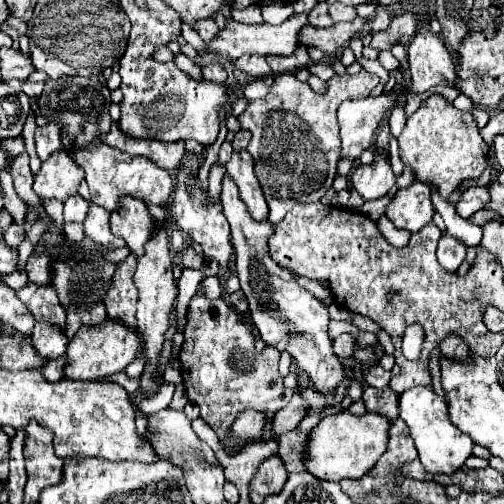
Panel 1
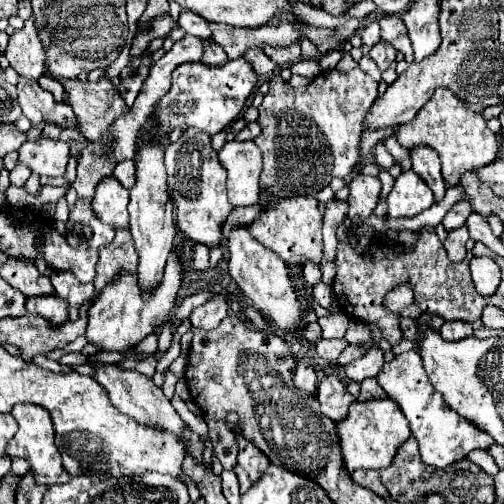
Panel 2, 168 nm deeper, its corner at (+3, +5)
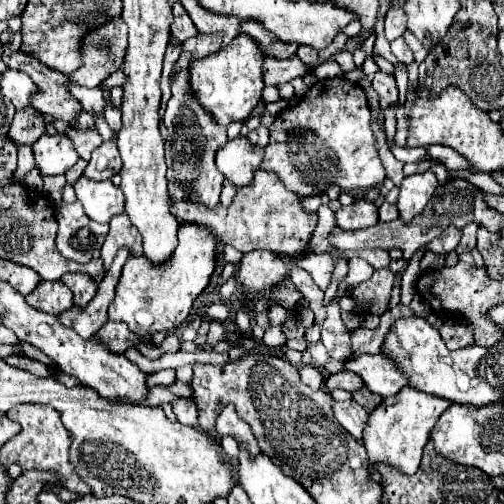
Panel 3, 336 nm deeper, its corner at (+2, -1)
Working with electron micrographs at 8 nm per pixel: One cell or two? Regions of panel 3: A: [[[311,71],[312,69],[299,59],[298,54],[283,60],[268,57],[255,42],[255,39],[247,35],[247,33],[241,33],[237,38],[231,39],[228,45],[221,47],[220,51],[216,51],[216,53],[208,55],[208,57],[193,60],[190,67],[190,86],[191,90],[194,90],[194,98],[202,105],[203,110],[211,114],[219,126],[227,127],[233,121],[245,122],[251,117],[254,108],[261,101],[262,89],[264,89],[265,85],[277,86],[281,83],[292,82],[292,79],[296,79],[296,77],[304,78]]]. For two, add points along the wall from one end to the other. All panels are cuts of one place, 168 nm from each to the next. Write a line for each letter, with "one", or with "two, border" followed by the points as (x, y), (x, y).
A: two, border (266, 56), (262, 60), (262, 78), (265, 84)

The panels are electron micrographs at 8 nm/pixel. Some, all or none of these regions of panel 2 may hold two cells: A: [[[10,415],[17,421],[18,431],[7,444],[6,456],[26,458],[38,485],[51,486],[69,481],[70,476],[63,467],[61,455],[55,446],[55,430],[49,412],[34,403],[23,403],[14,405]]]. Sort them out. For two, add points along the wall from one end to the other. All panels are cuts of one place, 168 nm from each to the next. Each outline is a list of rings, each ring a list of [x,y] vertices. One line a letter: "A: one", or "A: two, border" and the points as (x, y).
A: one

